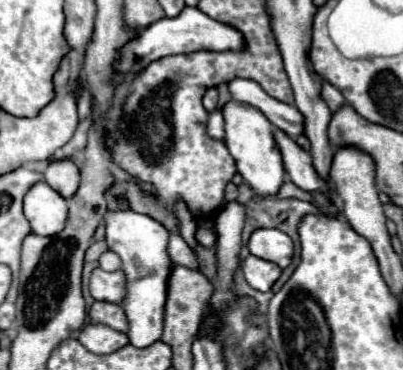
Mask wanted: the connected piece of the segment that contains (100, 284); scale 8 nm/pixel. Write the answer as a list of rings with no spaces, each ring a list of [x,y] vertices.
[[[100,267],[94,269],[90,277],[90,295],[96,301],[122,305],[122,299],[126,297],[126,275],[122,275],[122,271],[108,273]]]

